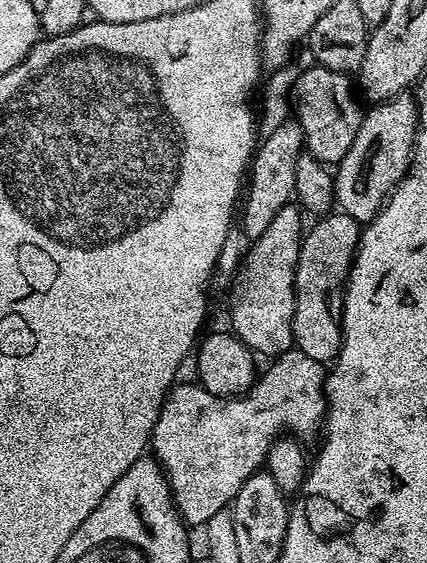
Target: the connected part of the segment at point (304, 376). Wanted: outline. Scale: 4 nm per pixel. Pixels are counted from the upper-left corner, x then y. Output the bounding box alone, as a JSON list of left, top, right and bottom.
[150,350,326,528]

